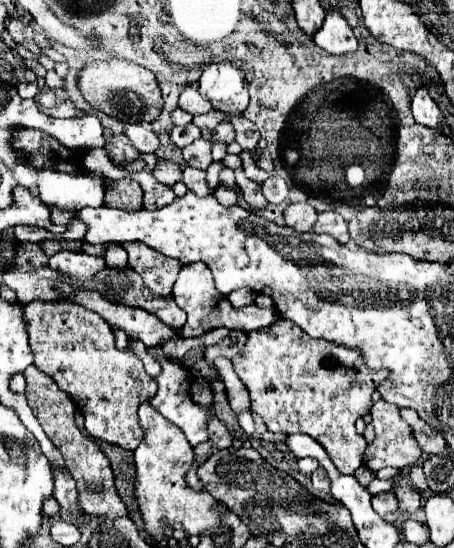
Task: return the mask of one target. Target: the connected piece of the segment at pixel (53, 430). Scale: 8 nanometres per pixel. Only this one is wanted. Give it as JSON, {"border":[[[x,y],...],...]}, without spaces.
{"border":[[[29,366],[25,372],[25,380],[27,380],[27,400],[29,406],[35,414],[35,418],[39,420],[39,424],[43,426],[47,438],[53,442],[55,448],[59,448],[59,452],[65,458],[65,466],[69,470],[69,474],[75,478],[77,482],[77,490],[79,490],[79,504],[81,510],[85,514],[99,514],[105,516],[109,520],[115,520],[119,516],[127,516],[125,504],[121,502],[121,498],[115,492],[115,484],[113,484],[113,472],[109,468],[109,460],[105,458],[105,454],[97,448],[95,440],[81,434],[81,430],[75,424],[75,404],[73,400],[57,388],[57,384],[53,382],[53,378],[49,378],[47,374],[39,372],[35,366]]]}

